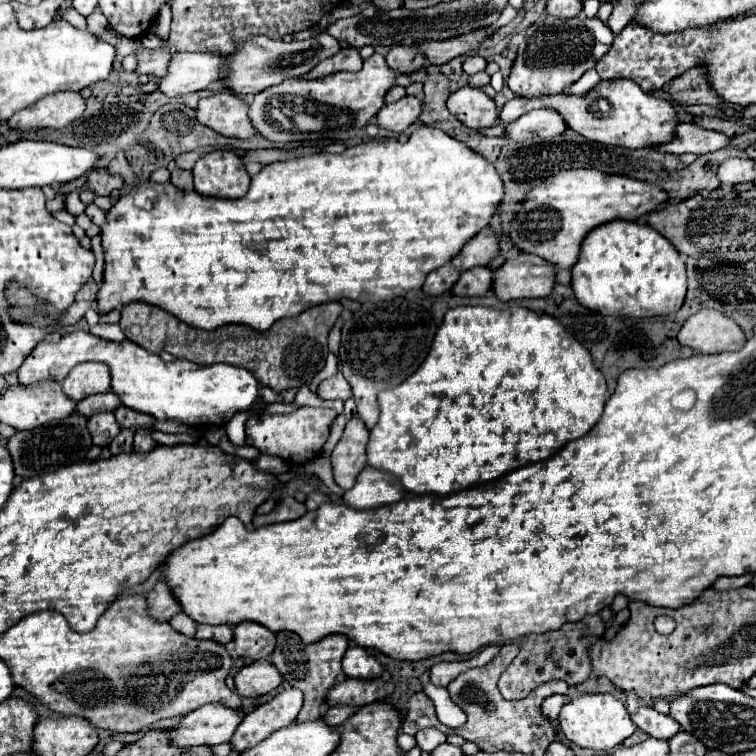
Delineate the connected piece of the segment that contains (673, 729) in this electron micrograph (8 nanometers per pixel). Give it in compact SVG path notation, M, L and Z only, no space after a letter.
M642 706L636 714L632 714L632 720L638 728L648 732L652 738L660 740L668 740L680 730L680 724L674 718L654 710L652 706Z

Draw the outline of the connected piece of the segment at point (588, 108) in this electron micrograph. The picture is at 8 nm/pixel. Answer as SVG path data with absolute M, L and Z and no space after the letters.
M614 78L614 80L606 80L606 82L602 80L596 88L592 88L584 96L566 96L562 92L562 94L554 94L554 96L514 98L504 104L504 108L500 112L500 122L510 124L534 108L554 108L562 114L568 128L576 130L584 138L600 142L600 144L624 146L630 150L666 144L668 140L672 140L672 136L676 134L676 126L680 124L672 102L644 92L642 88L638 88L636 82L626 80L626 78Z

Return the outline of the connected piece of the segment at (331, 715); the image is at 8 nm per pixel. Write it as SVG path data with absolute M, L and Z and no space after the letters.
M340 704L340 706L332 706L326 714L324 714L324 718L328 720L328 724L344 724L350 716L353 715L358 710L356 706L348 706L348 704Z

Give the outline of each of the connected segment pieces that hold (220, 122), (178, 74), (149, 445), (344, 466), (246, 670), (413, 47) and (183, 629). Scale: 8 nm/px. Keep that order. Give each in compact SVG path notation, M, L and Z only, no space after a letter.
M220 92L202 98L196 108L196 120L222 136L246 140L256 134L248 116L248 104L236 94Z
M174 52L168 74L160 78L160 90L166 96L190 94L206 90L210 84L224 80L228 72L228 56L200 52Z
M146 428L136 430L136 436L134 436L134 452L150 452L156 446L160 446L160 444L150 438L150 434L146 432Z
M352 418L340 442L336 444L332 452L332 470L334 480L342 490L348 490L354 486L356 476L366 466L366 444L368 444L368 430L360 422L360 418Z
M268 660L252 662L244 666L234 676L234 680L236 680L236 690L240 696L264 696L284 682L278 668Z
M420 42L414 44L396 44L392 50L386 54L386 62L390 68L398 72L416 72L426 66L424 52L420 52Z
M184 612L172 616L170 626L172 626L176 632L186 634L186 636L194 636L194 632L196 632L196 622L194 622L190 616L186 616Z

